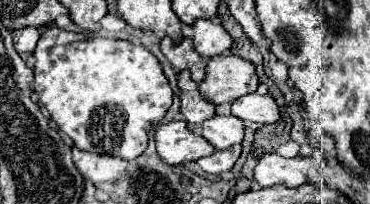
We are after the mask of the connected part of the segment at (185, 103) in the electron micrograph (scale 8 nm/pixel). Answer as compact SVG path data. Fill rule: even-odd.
M181 72L177 76L177 86L181 90L181 114L187 120L189 128L193 132L199 132L201 124L215 116L215 106L199 94L197 84L191 80L189 72Z

